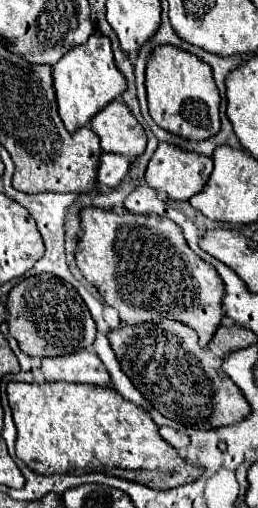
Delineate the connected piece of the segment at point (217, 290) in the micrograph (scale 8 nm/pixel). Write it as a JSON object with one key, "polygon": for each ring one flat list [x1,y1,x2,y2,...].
{"polygon":[[94,207,82,209,80,217,84,233,76,247,76,265,98,289,104,303,120,311,122,323,176,319,192,327,202,345,212,341,224,317,224,283,218,271,188,247,176,223,160,215,114,213]]}

